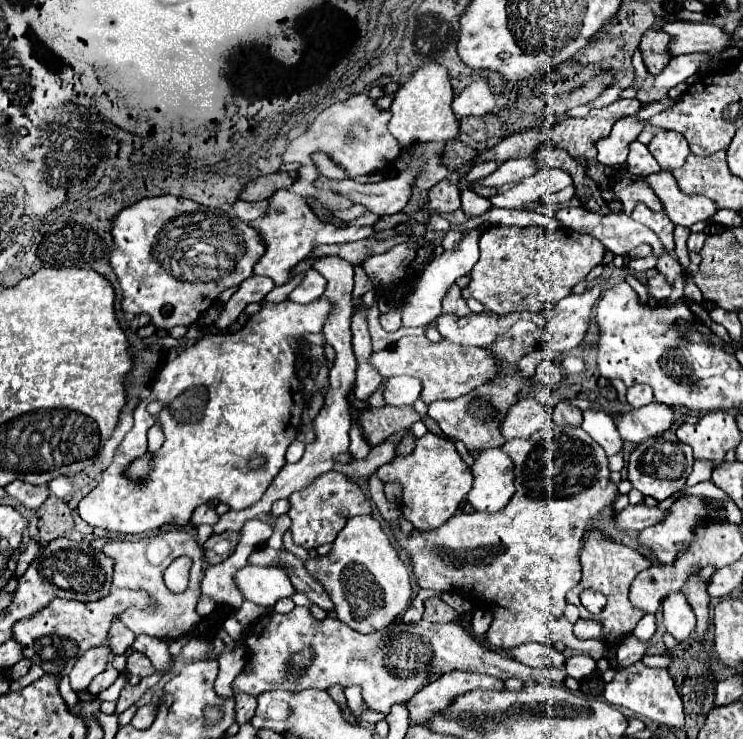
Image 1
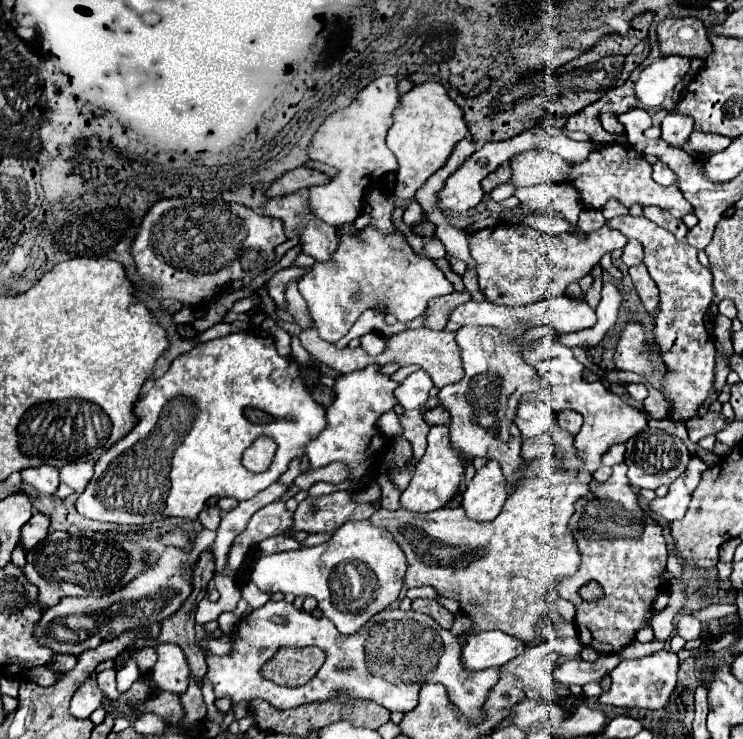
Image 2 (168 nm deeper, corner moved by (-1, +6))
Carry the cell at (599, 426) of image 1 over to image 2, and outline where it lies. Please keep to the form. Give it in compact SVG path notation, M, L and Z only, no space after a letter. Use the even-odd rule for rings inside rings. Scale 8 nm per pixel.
M614 444L610 446L604 454L602 454L602 464L604 466L614 466L614 464L620 464L624 460L624 446L622 444Z

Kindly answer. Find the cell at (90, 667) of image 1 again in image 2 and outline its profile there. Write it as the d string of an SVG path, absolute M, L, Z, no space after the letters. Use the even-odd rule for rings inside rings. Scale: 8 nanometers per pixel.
M90 676L84 680L84 684L74 692L70 712L76 718L88 718L100 704L102 704L102 690L98 688L96 680Z

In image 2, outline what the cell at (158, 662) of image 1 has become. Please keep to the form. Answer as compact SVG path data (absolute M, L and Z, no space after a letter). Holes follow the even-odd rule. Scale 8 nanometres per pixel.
M160 642L156 646L156 654L158 654L158 662L150 672L152 682L156 682L156 688L172 692L172 694L186 692L190 668L178 644Z

